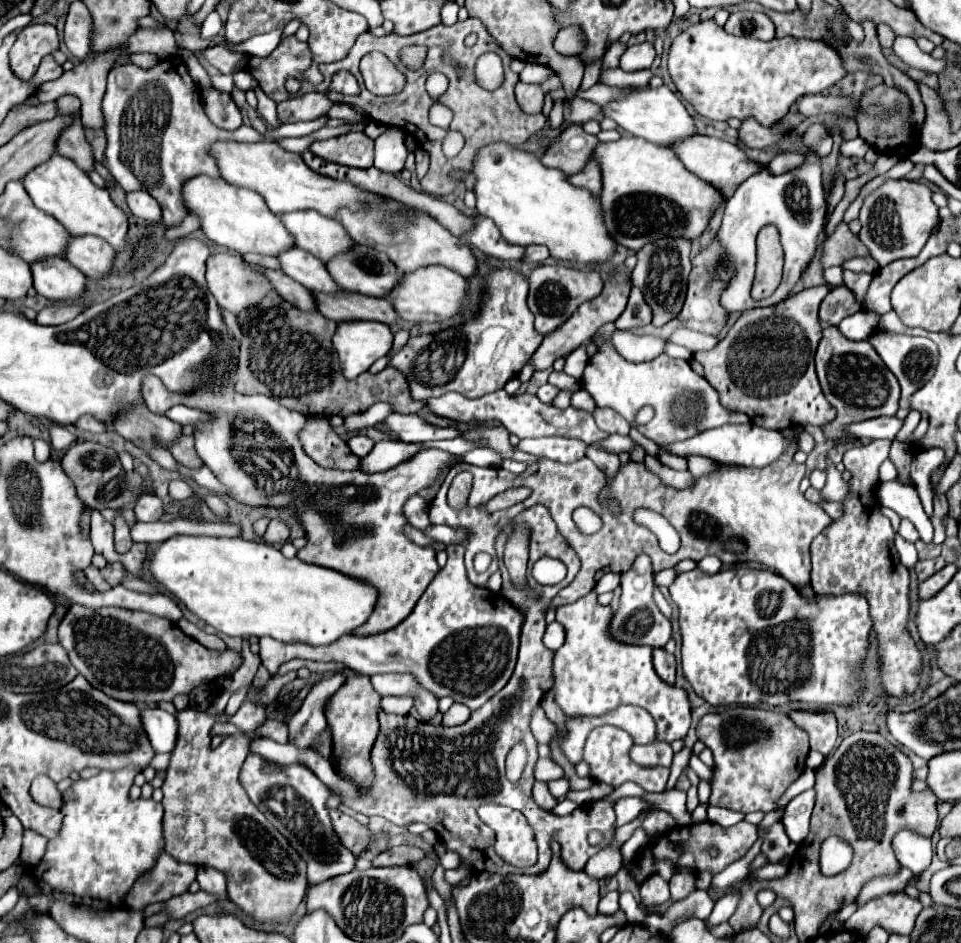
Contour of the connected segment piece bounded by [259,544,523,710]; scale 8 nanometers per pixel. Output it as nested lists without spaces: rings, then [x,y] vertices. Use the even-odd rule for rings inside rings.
[[[461,544],[447,546],[447,554],[449,560],[445,568],[441,568],[431,580],[413,612],[395,628],[369,636],[345,636],[327,648],[279,644],[277,640],[261,638],[259,656],[263,666],[275,674],[287,660],[307,658],[317,662],[341,662],[365,676],[409,672],[439,698],[449,696],[471,710],[481,708],[509,682],[513,674],[523,614],[503,600],[501,594],[477,588],[469,582],[463,564],[465,548]]]

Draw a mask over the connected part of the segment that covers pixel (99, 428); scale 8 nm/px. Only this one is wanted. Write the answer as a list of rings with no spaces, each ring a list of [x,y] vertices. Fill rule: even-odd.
[[[83,416],[83,418],[79,418],[75,426],[77,426],[79,430],[91,432],[91,434],[101,434],[101,432],[105,432],[105,424],[99,424],[93,416]]]

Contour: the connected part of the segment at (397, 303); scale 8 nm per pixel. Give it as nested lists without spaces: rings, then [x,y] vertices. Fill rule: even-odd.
[[[427,266],[419,268],[411,274],[403,274],[399,290],[391,294],[393,306],[399,318],[419,324],[419,322],[443,322],[463,312],[463,304],[467,298],[467,280],[457,272],[443,266]]]

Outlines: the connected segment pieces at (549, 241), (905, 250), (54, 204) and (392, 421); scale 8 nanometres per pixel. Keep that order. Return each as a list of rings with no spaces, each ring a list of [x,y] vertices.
[[[503,142],[489,144],[487,148],[479,150],[477,162],[473,164],[473,174],[477,176],[477,184],[473,190],[477,196],[477,212],[491,218],[507,242],[519,246],[543,244],[549,248],[551,258],[575,264],[605,264],[613,260],[617,252],[617,242],[605,228],[601,198],[591,194],[583,186],[571,184],[563,172],[543,166],[535,154]]]
[[[887,180],[865,198],[859,214],[863,226],[859,238],[869,248],[879,266],[887,266],[899,258],[913,258],[923,250],[925,242],[939,224],[939,208],[931,200],[931,196],[931,188],[921,182]]]
[[[53,154],[47,162],[33,168],[25,178],[23,186],[27,188],[31,200],[43,212],[57,218],[73,236],[99,236],[107,240],[117,252],[121,252],[127,244],[129,220],[117,204],[113,204],[109,192],[105,188],[97,188],[85,172],[81,172],[71,160],[65,160],[59,154]]]
[[[391,414],[385,424],[399,434],[403,442],[427,442],[427,440],[451,440],[459,438],[461,430],[455,426],[435,426],[425,422],[419,414]]]

